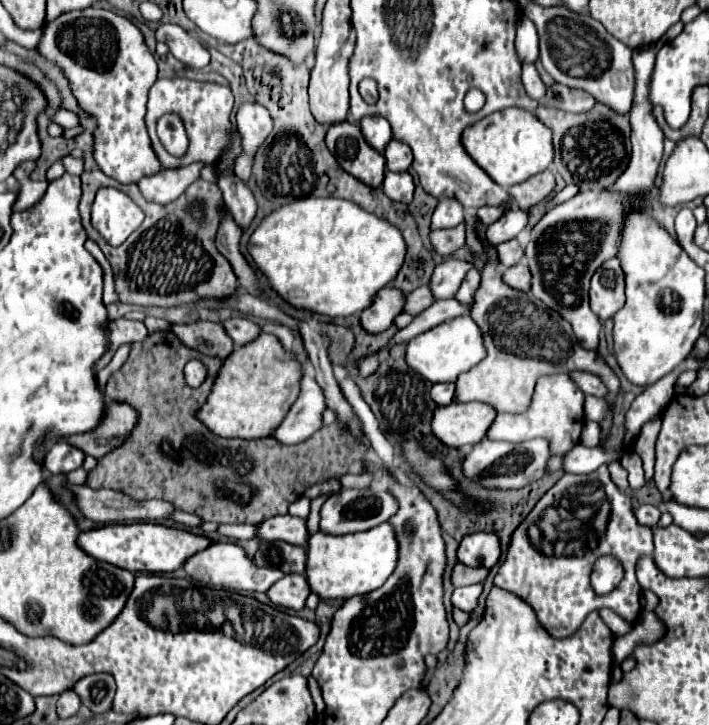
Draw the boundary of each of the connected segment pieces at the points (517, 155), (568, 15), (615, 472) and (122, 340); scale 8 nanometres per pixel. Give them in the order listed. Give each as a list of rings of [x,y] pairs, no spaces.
[[[506,108],[504,112],[494,112],[480,122],[474,122],[462,132],[462,144],[468,156],[502,188],[510,188],[544,172],[554,156],[550,130],[524,108]]]
[[[528,4],[524,14],[536,24],[540,36],[540,62],[544,70],[560,84],[582,88],[598,102],[624,114],[632,108],[634,66],[632,50],[616,40],[606,28],[588,14],[576,14],[566,6]]]
[[[612,462],[612,464],[608,466],[608,470],[610,470],[610,476],[612,476],[614,484],[624,492],[624,490],[628,488],[628,472],[620,466],[620,462]]]
[[[110,320],[106,324],[108,330],[108,350],[104,352],[104,358],[100,358],[100,362],[96,362],[96,372],[100,368],[104,368],[112,356],[116,354],[116,350],[122,344],[132,344],[132,342],[142,342],[148,336],[148,330],[144,326],[144,322],[136,322],[136,320]]]

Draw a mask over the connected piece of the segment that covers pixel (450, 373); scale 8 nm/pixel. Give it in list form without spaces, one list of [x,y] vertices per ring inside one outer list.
[[[468,314],[442,322],[440,326],[416,336],[414,340],[408,342],[408,348],[406,348],[408,366],[434,384],[436,382],[454,382],[460,372],[470,370],[482,358],[484,358],[482,334],[480,334],[480,328],[476,326],[476,322]]]

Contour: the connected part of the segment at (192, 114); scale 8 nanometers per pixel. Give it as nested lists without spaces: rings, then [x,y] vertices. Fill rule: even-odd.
[[[170,78],[170,80],[156,80],[152,90],[150,90],[150,100],[148,100],[148,114],[146,114],[146,124],[148,124],[148,134],[152,140],[152,148],[156,156],[160,158],[164,168],[180,168],[188,166],[192,162],[204,162],[204,164],[216,164],[222,148],[228,144],[226,130],[234,128],[230,122],[230,112],[234,104],[234,94],[228,86],[216,84],[216,82],[194,82],[186,78]],[[164,114],[180,114],[186,130],[188,130],[188,152],[184,156],[172,156],[168,150],[164,150],[162,142],[156,136],[156,122]]]

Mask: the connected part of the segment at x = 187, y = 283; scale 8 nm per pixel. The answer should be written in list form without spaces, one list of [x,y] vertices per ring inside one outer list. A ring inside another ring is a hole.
[[[94,168],[90,172],[82,172],[82,200],[80,200],[80,216],[82,216],[82,224],[88,232],[88,238],[94,238],[98,242],[98,246],[102,248],[104,256],[108,258],[108,262],[112,264],[112,270],[114,270],[114,284],[116,284],[116,294],[118,294],[118,300],[124,302],[124,304],[136,304],[136,306],[164,306],[164,308],[170,308],[170,296],[174,292],[178,292],[178,296],[182,296],[180,292],[186,292],[188,296],[194,294],[194,300],[192,298],[186,298],[184,294],[184,302],[192,304],[192,302],[202,302],[202,300],[226,300],[230,296],[234,296],[234,292],[238,290],[238,282],[236,282],[236,274],[232,274],[232,266],[228,266],[228,260],[218,252],[216,244],[214,244],[214,238],[216,238],[216,230],[218,230],[218,222],[220,222],[220,206],[222,206],[222,192],[218,190],[216,184],[210,184],[206,180],[196,180],[176,202],[170,202],[170,204],[152,204],[148,200],[144,200],[144,196],[140,194],[138,190],[138,184],[120,184],[112,178],[108,178],[102,170]],[[100,186],[114,186],[114,188],[120,188],[124,190],[140,208],[142,212],[146,214],[146,220],[140,224],[138,230],[132,232],[132,236],[120,244],[120,246],[112,246],[108,244],[90,224],[90,206],[94,202],[94,194]],[[192,198],[204,198],[204,218],[208,218],[208,222],[204,222],[204,226],[196,226],[196,222],[188,222],[188,214],[184,214],[184,206],[188,206],[188,202],[192,202]],[[138,276],[144,276],[148,280],[152,280],[150,288],[154,290],[148,290],[152,294],[140,294],[138,290]]]

